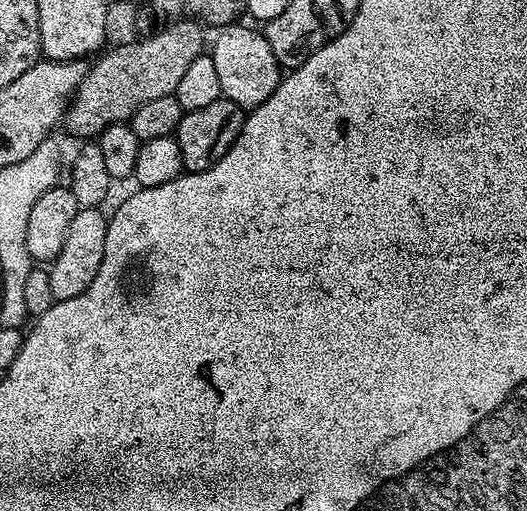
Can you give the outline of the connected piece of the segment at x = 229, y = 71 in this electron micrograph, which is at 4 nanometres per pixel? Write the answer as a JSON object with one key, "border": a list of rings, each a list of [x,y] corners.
{"border":[[[231,23],[217,30],[214,46],[209,46],[208,55],[216,63],[216,75],[220,78],[222,97],[241,105],[243,110],[252,111],[276,91],[280,80],[280,66],[272,53],[268,39],[257,28],[249,29],[243,23]]]}

